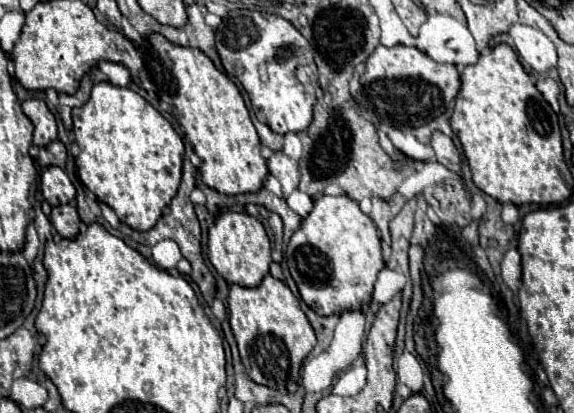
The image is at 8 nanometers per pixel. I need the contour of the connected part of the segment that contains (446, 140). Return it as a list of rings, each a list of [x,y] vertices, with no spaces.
[[[435,131],[431,135],[431,147],[435,151],[435,157],[437,157],[437,163],[445,165],[449,171],[455,171],[459,173],[461,169],[461,157],[459,157],[459,151],[453,143],[451,137],[443,135],[441,131]]]

